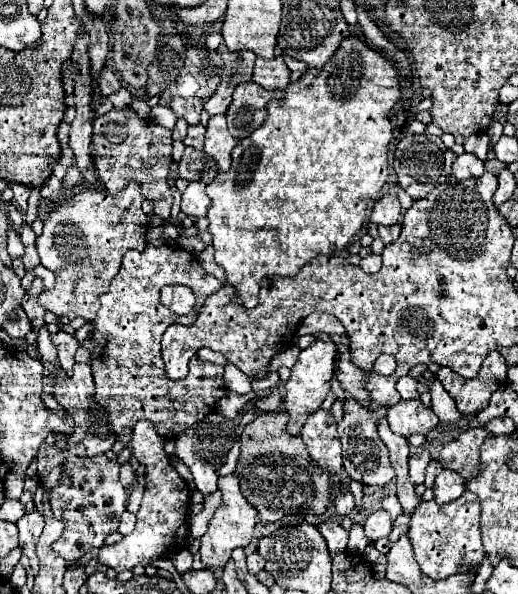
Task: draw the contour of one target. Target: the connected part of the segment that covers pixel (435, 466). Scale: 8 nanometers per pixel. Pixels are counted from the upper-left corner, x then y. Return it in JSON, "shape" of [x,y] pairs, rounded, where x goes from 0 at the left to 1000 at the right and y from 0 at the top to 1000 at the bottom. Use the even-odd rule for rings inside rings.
{"shape":[[[832,776],[832,779],[828,779],[828,786],[824,786],[824,803],[820,803],[820,820],[824,820],[824,823],[836,823],[836,810],[840,810],[840,803],[844,803],[851,793],[855,793],[855,786],[851,786],[847,776]]]}

